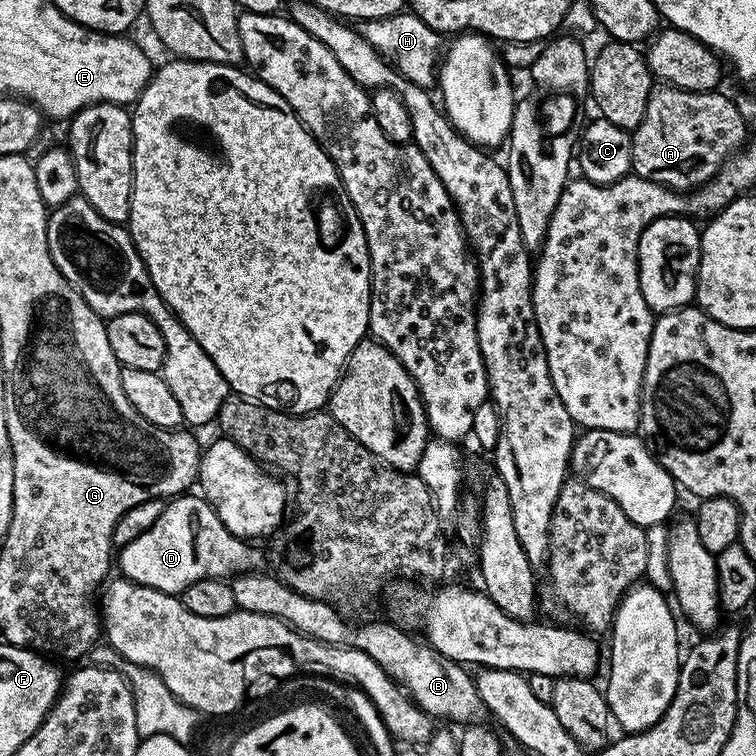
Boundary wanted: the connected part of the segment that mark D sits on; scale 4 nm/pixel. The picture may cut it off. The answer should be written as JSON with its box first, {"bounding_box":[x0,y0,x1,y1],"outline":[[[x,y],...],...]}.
{"bounding_box":[118,494,265,596],"outline":[[[181,494],[169,499],[150,530],[138,534],[134,542],[122,545],[118,564],[120,560],[119,575],[123,579],[175,596],[183,594],[194,582],[206,578],[222,580],[265,567],[262,549],[251,548],[247,539],[226,530],[203,495],[192,495]]]}

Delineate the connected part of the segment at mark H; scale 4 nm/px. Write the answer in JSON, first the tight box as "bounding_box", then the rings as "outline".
{"bounding_box":[358,10,442,90],"outline":[[[405,10],[396,12],[385,20],[362,20],[359,21],[358,31],[400,75],[414,82],[414,86],[429,90],[437,87],[438,65],[442,59],[442,36],[430,26],[426,26],[426,22],[422,22],[422,18],[418,18],[415,12]]]}

